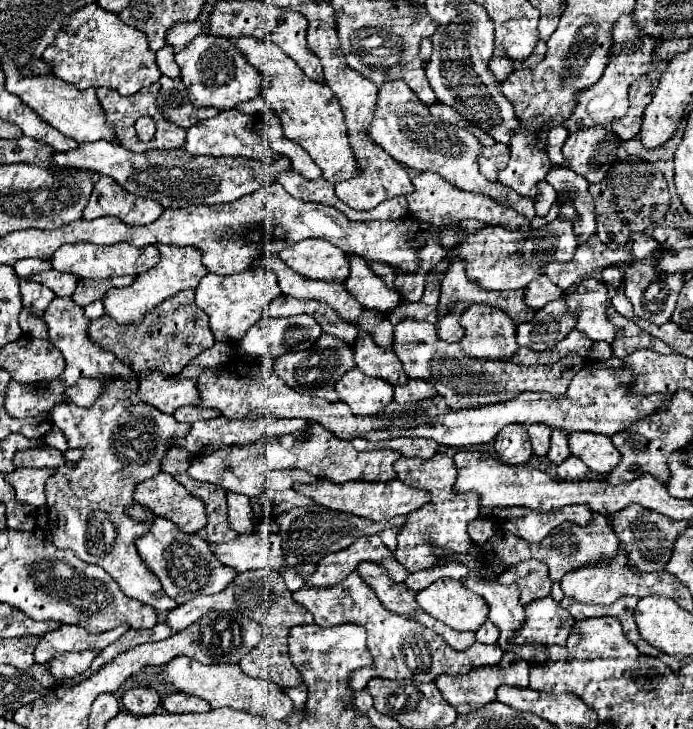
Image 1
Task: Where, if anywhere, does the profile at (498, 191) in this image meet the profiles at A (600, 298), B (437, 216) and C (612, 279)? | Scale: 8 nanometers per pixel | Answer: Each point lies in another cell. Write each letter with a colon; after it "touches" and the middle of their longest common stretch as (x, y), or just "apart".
A: apart
B: touches (461, 189)
C: apart

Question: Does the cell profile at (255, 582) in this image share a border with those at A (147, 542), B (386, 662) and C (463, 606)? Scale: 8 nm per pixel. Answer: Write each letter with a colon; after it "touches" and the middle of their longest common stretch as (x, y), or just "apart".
A: touches (209, 594)
B: touches (302, 606)
C: apart

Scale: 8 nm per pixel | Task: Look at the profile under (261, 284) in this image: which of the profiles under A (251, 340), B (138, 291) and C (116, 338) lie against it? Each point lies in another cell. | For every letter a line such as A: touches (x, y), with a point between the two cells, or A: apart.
A: touches (248, 328)
B: touches (200, 280)
C: touches (205, 314)

